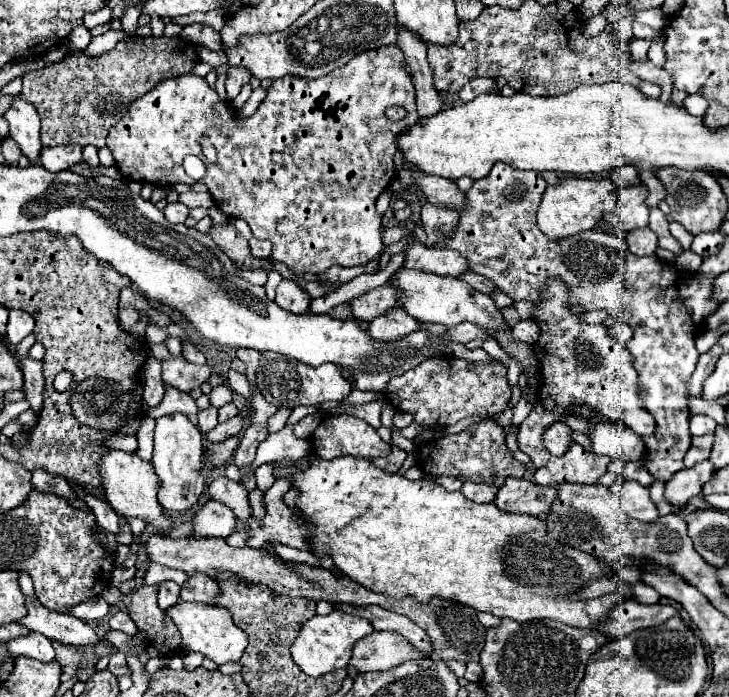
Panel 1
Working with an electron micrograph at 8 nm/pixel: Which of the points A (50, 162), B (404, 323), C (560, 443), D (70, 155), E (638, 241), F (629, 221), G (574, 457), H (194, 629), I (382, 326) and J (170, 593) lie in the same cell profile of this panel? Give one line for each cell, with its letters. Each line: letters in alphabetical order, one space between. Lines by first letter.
A D
B I
C
E
F
G
H
J

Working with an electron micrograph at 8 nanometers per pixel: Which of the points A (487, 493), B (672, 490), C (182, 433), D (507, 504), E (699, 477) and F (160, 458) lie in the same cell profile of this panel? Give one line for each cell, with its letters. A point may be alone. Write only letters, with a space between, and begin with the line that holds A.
A
B E
C F
D

